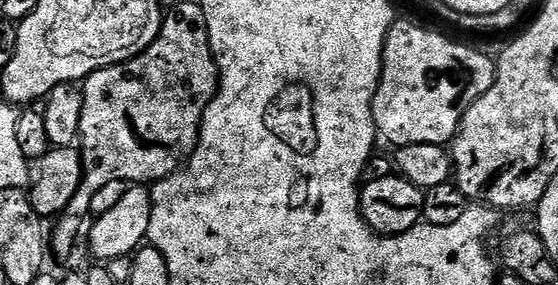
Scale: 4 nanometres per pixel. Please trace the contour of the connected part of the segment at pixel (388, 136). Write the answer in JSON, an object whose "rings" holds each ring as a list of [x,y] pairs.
{"rings":[[[393,21],[392,29],[384,45],[384,67],[380,73],[380,83],[372,101],[372,115],[376,121],[379,137],[393,142],[393,147],[410,144],[434,144],[444,146],[455,139],[464,113],[479,100],[494,84],[496,62],[486,55],[463,46],[460,42],[451,42],[432,30],[423,30],[412,22]]]}

